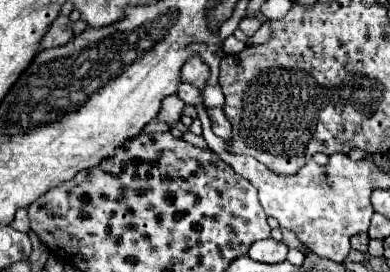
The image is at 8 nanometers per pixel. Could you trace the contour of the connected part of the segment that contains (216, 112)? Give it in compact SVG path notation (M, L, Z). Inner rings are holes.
M206 108L206 112L208 112L210 122L212 122L212 132L228 142L232 136L232 126L230 126L228 118L224 116L222 108Z

